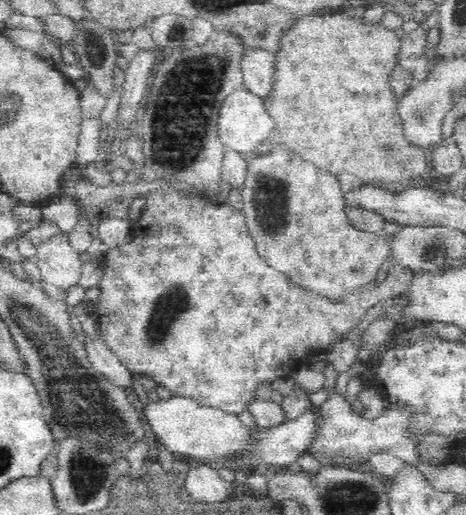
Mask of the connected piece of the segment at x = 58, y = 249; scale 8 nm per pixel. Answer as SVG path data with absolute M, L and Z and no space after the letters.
M57 233L49 240L41 242L35 247L34 261L40 269L41 280L47 284L59 287L67 293L69 289L79 282L83 262L78 259L79 251L75 251L68 241L67 233Z

